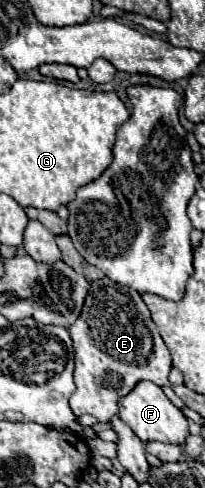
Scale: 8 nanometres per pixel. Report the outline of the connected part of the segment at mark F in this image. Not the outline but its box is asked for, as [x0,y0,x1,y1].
[119,382,189,444]

